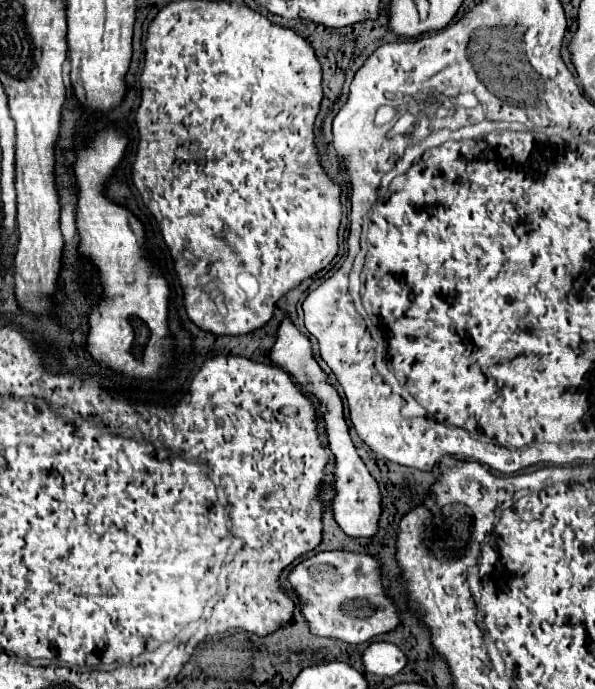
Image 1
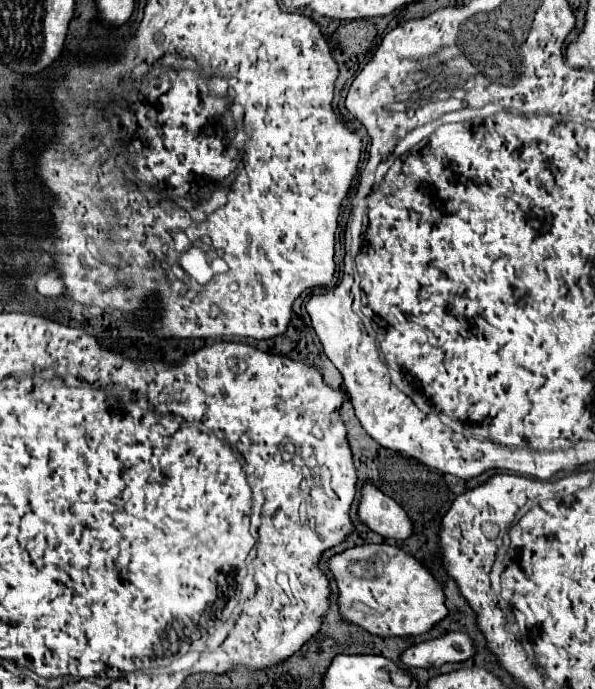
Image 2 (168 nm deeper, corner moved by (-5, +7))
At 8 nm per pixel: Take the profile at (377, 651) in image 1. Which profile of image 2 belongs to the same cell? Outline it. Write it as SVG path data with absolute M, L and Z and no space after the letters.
M447 633L405 649L399 657L399 663L405 667L439 667L443 663L465 661L471 655L473 643L465 633Z

